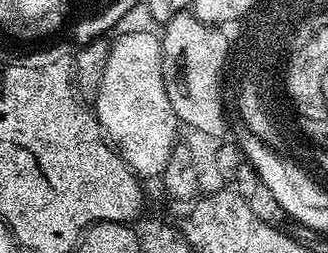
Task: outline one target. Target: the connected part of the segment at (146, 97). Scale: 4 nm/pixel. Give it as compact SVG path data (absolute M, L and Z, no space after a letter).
M125 32L112 41L109 56L101 71L101 78L95 85L97 104L95 111L102 133L111 141L114 148L125 159L125 165L136 172L138 177L160 177L173 151L178 147L177 128L179 121L169 100L165 69L162 57L162 37L156 32Z

